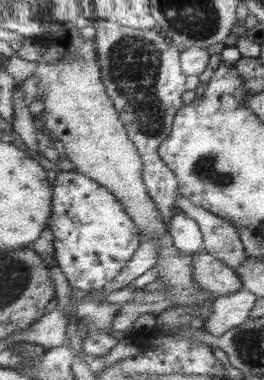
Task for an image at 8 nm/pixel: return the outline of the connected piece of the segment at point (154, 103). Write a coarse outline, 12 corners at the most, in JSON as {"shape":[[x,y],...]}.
{"shape":[[97,20],[108,94],[171,229],[179,181],[160,147],[183,107],[163,31]]}

